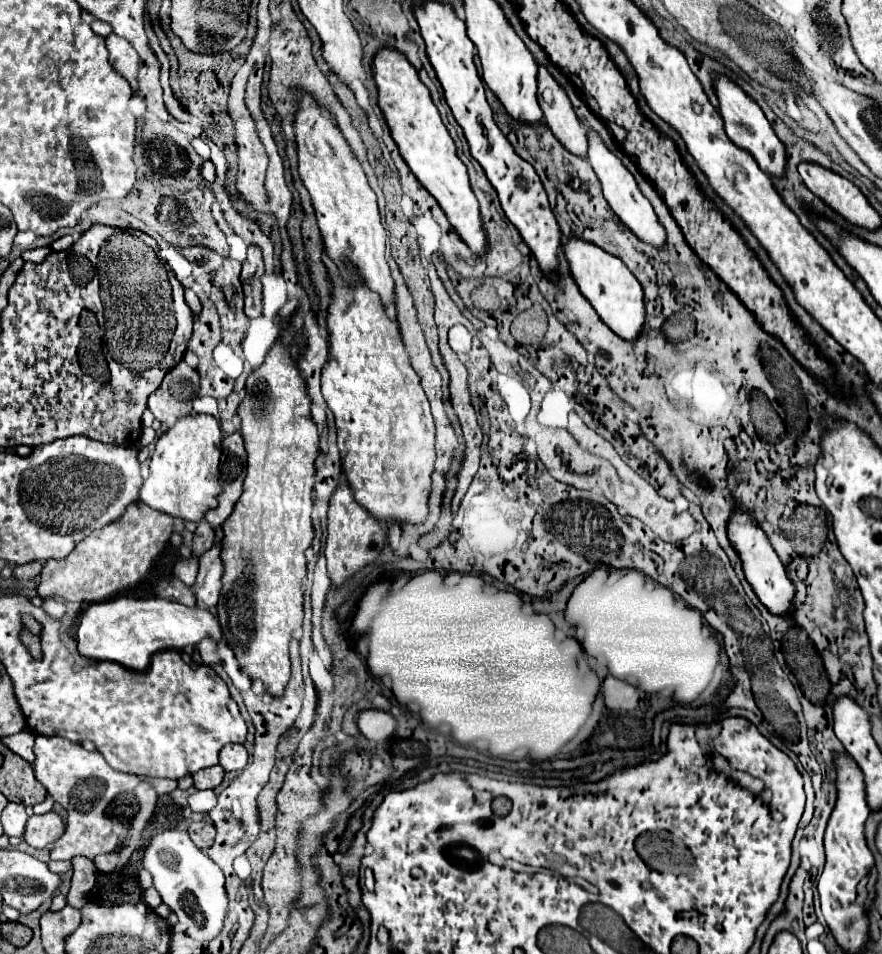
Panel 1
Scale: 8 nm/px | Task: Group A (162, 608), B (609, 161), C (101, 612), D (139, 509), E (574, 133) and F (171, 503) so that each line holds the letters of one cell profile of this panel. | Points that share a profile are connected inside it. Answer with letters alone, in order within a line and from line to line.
A C
B
D
E
F

